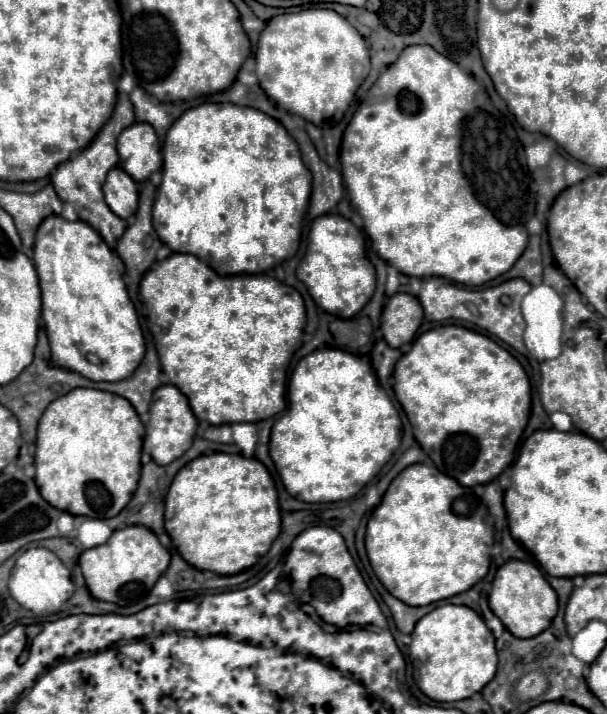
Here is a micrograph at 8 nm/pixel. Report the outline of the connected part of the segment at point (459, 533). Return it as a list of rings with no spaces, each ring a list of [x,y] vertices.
[[[412,464],[406,470],[402,470],[392,484],[388,486],[386,494],[382,496],[380,506],[374,510],[374,514],[368,520],[368,530],[366,530],[366,550],[368,550],[368,558],[370,564],[378,576],[378,580],[386,586],[386,590],[394,596],[400,598],[404,604],[408,606],[426,606],[438,600],[446,600],[450,596],[456,596],[460,592],[466,592],[468,588],[472,588],[478,580],[482,580],[490,568],[490,552],[492,552],[492,544],[494,544],[494,520],[488,514],[488,508],[480,502],[480,498],[472,492],[472,488],[464,488],[460,486],[454,478],[442,474],[440,470],[436,470],[436,466],[426,466],[426,464]]]

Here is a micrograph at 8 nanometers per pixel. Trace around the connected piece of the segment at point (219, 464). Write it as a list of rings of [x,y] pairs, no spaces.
[[[224,452],[204,454],[174,476],[164,520],[166,532],[188,564],[224,576],[238,574],[254,566],[280,534],[278,492],[260,460]]]

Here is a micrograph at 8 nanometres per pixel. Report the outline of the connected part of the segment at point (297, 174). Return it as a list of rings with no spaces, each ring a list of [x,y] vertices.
[[[208,102],[186,110],[166,134],[162,184],[152,222],[172,252],[194,254],[218,274],[264,274],[296,254],[310,192],[312,174],[302,162],[296,140],[278,120],[250,106]]]

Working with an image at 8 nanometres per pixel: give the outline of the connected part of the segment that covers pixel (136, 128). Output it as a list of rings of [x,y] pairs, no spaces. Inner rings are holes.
[[[146,122],[128,126],[118,138],[120,166],[136,180],[146,180],[154,170],[162,168],[160,144],[154,128]]]

